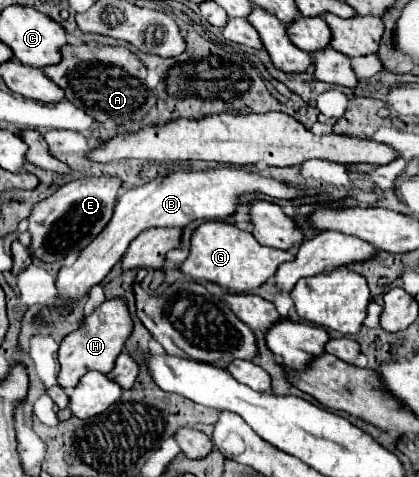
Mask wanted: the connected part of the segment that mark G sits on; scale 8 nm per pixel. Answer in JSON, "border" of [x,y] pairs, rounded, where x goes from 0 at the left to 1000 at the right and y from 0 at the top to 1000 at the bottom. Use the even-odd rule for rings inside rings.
{"border":[[[492,463],[453,497],[453,530],[430,568],[458,585],[492,585],[525,597],[544,614],[597,614],[649,581],[668,551],[697,547],[702,535],[678,522],[625,518],[601,488],[578,484],[535,463]]]}

